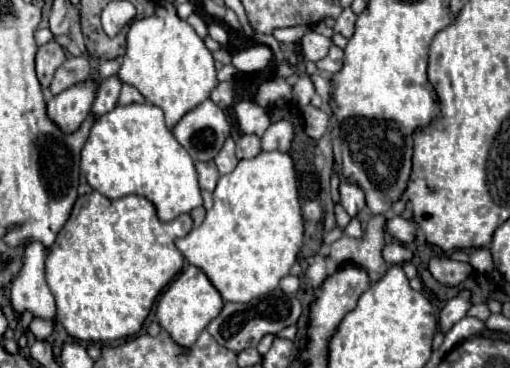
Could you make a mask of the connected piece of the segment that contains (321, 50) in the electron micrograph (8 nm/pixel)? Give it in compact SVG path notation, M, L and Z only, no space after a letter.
M308 29L302 37L302 55L306 61L320 61L326 57L328 49L330 49L332 41L320 33L316 33L314 29Z

